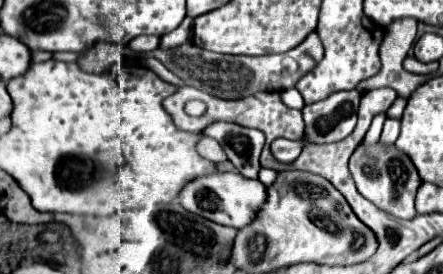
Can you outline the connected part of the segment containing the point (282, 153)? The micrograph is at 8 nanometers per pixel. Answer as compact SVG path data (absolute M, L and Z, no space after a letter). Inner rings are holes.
M288 142L288 144L274 144L272 150L272 156L280 162L286 162L290 164L294 158L300 156L300 150L302 150L302 142Z

